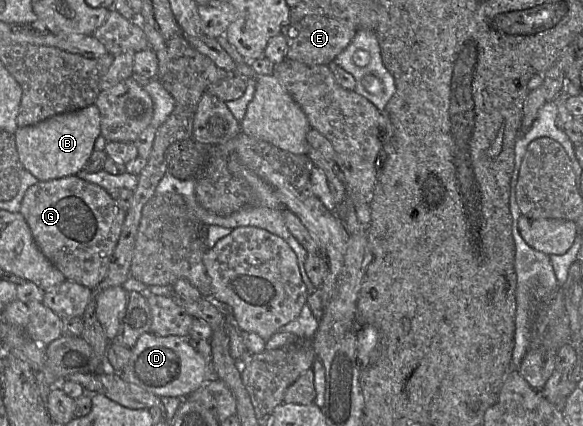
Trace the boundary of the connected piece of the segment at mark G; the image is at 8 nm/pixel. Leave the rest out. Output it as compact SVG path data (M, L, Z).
M76 175L40 181L27 189L19 212L39 250L64 277L96 289L107 275L126 216L110 193Z

